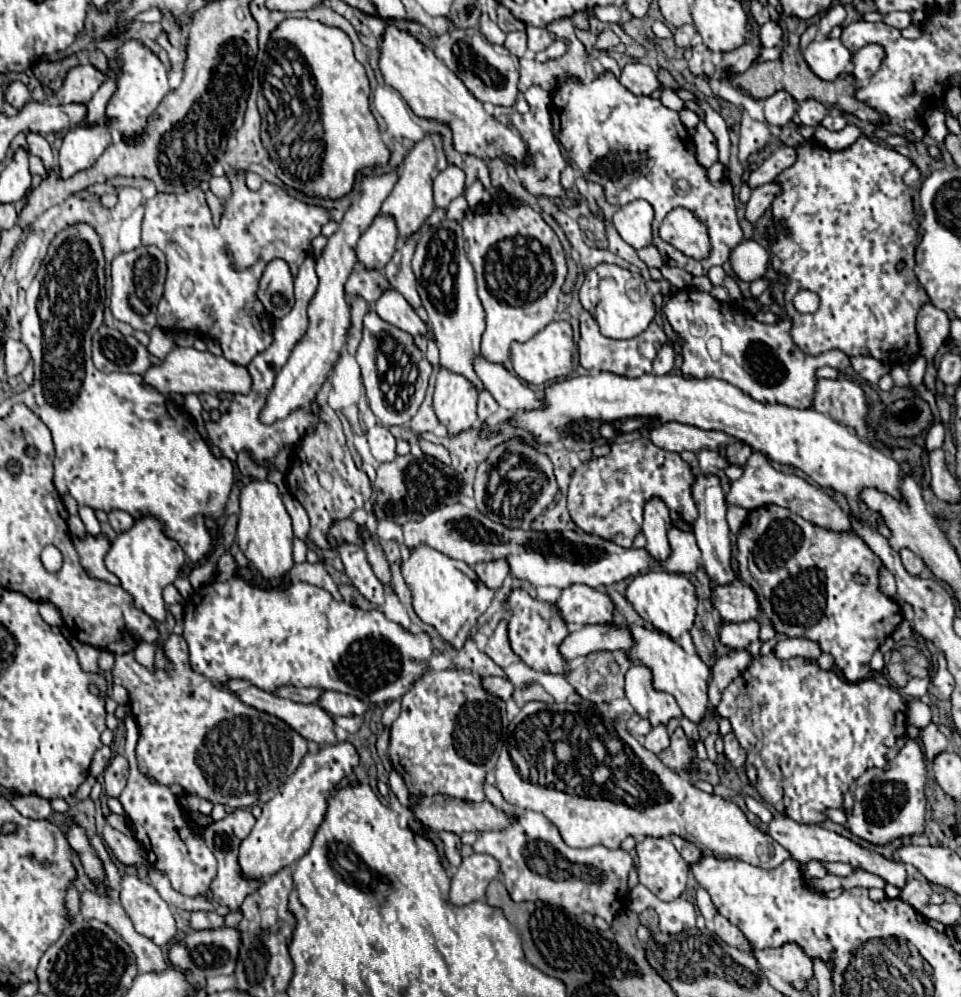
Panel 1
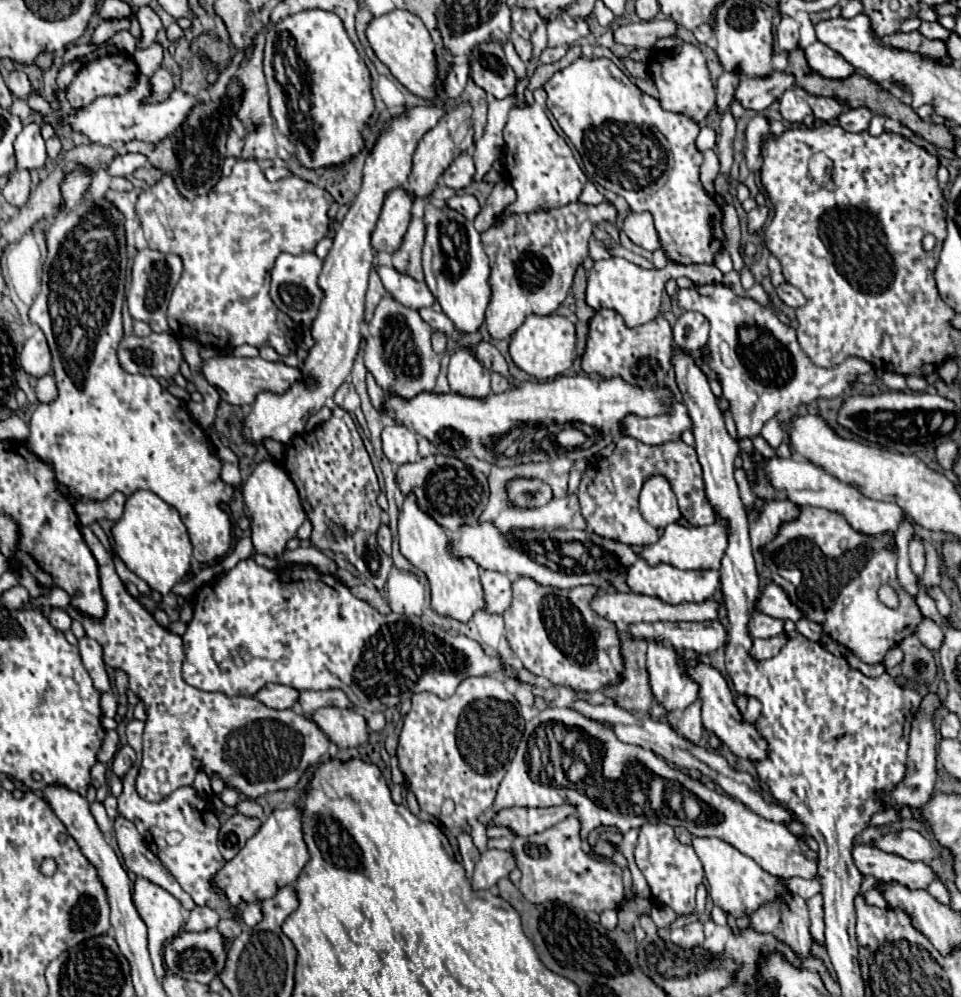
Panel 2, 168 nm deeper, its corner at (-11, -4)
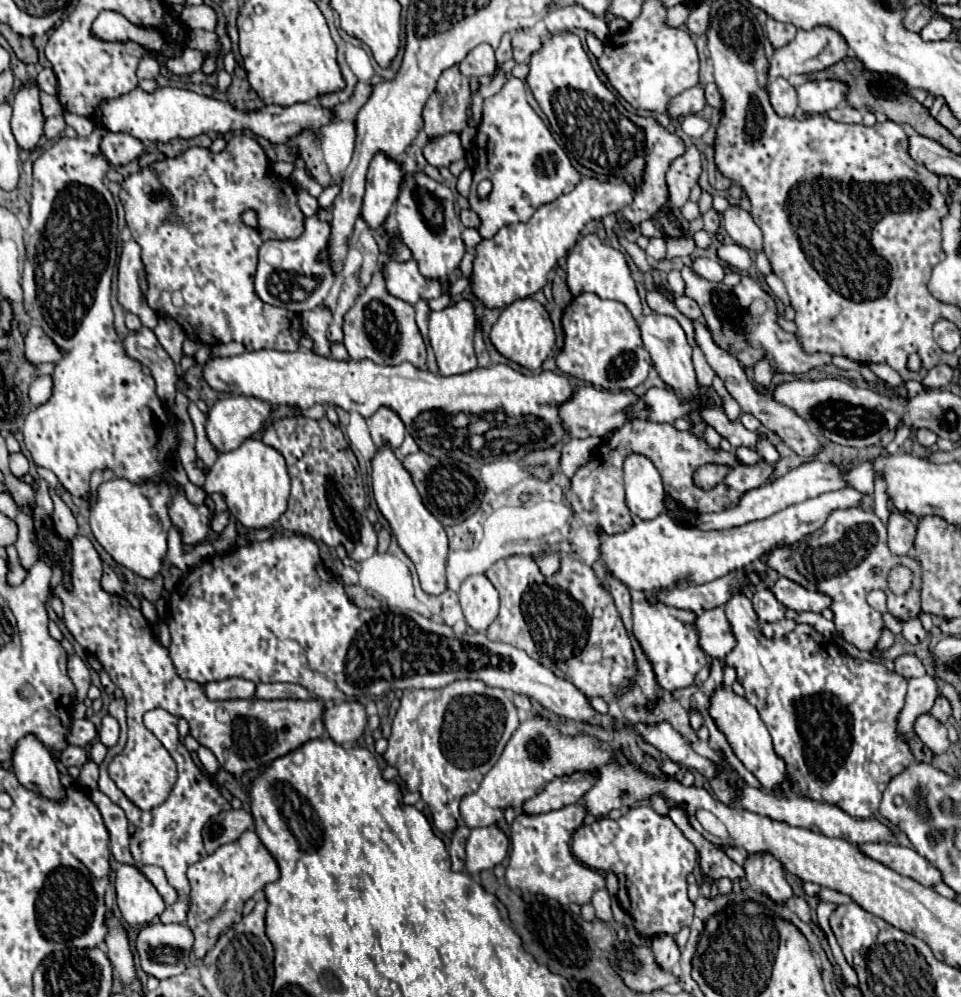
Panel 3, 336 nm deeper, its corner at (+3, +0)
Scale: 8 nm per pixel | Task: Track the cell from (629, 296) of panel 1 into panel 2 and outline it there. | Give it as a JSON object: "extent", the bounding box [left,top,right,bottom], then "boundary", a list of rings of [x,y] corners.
{"extent":[586,257,722,327],"boundary":[[[610,257],[594,261],[588,273],[586,303],[592,309],[616,309],[628,327],[636,327],[652,321],[660,313],[660,295],[665,291],[666,281],[680,275],[696,275],[698,285],[722,281],[722,271],[716,265],[674,265],[674,261],[670,261],[664,269],[642,269],[622,257]]]}

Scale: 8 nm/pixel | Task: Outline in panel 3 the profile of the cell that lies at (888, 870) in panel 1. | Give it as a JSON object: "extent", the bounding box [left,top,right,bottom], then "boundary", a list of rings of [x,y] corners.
{"extent":[858,843,940,887],"boundary":[[[864,843],[858,847],[862,855],[880,861],[882,865],[888,865],[896,873],[910,877],[924,887],[932,887],[940,883],[940,873],[936,867],[932,867],[924,857],[920,857],[914,849],[892,845],[892,843]]]}

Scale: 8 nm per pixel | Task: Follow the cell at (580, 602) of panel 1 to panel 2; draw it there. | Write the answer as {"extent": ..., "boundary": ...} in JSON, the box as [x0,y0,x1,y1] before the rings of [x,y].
{"extent":[592,593,720,623],"boundary":[[[610,593],[610,595],[598,595],[592,601],[592,609],[612,621],[612,623],[654,623],[654,621],[706,621],[706,619],[718,619],[718,607],[720,603],[714,599],[706,599],[698,605],[694,603],[682,603],[682,605],[666,605],[664,601],[658,601],[658,597],[646,597],[642,593]]]}

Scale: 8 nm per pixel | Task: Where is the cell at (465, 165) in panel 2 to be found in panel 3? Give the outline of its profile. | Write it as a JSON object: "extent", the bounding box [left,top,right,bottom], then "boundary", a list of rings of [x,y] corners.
{"extent":[424,133,464,169],"boundary":[[[448,133],[444,137],[436,137],[424,145],[424,157],[436,169],[450,167],[456,159],[464,157],[464,149],[460,145],[460,137],[456,133]]]}

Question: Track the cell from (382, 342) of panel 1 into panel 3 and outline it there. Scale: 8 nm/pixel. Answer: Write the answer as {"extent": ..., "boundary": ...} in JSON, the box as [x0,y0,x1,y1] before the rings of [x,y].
{"extent":[344,271,426,369],"boundary":[[[380,271],[374,273],[370,285],[358,295],[354,307],[344,317],[344,347],[354,361],[370,359],[376,365],[400,365],[410,361],[416,369],[426,367],[426,345],[414,319],[414,307],[384,289]]]}

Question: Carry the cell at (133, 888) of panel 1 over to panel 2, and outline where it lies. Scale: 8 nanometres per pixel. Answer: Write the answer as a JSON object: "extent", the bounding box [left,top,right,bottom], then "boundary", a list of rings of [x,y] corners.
{"extent":[132,877,184,981],"boundary":[[[138,877],[134,881],[134,895],[132,895],[132,901],[138,909],[138,915],[142,917],[142,921],[146,923],[148,927],[148,943],[150,943],[150,955],[152,955],[152,963],[154,963],[154,969],[156,969],[156,977],[160,981],[164,981],[164,961],[162,961],[162,947],[166,941],[170,941],[172,937],[176,937],[184,925],[184,917],[182,917],[182,905],[176,897],[172,897],[166,889],[158,887],[156,883],[144,879],[144,877]]]}

